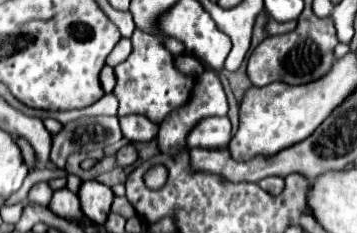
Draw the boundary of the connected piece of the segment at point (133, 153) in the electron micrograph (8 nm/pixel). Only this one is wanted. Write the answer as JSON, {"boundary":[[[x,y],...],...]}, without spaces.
{"boundary":[[[129,143],[129,145],[125,145],[123,149],[119,149],[115,157],[117,157],[119,165],[121,165],[121,167],[125,167],[125,165],[133,165],[133,163],[137,161],[137,157],[139,157],[139,155],[137,155],[137,149]]]}

